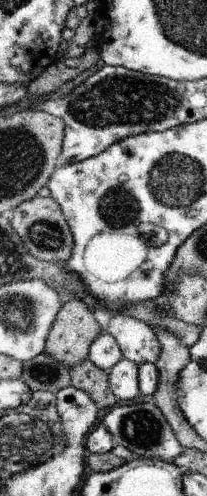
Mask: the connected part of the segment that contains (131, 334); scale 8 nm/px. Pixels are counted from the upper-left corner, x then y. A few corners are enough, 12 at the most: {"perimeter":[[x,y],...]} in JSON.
{"perimeter":[[116,314],[107,332],[123,357],[136,364],[161,358],[156,331],[142,320]]}

